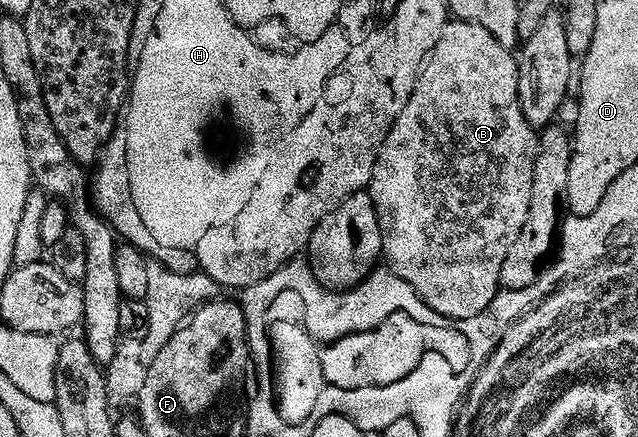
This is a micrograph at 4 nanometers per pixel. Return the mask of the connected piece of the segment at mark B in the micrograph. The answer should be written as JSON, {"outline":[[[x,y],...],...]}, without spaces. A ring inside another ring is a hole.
{"outline":[[[449,20],[446,31],[442,31],[442,39],[436,41],[436,49],[428,58],[420,77],[416,80],[414,91],[410,95],[410,103],[406,103],[406,111],[398,115],[390,135],[380,152],[378,163],[374,167],[372,181],[367,192],[372,194],[372,202],[378,211],[378,223],[384,236],[383,260],[394,275],[398,275],[428,304],[438,315],[450,319],[474,319],[494,303],[496,294],[501,292],[500,276],[502,263],[506,263],[506,255],[510,255],[510,247],[522,235],[522,227],[526,227],[526,219],[530,215],[530,195],[534,195],[534,173],[538,163],[540,150],[540,133],[530,123],[526,123],[526,115],[522,115],[522,103],[518,91],[520,66],[515,52],[502,43],[486,27],[478,27],[469,21]]]}

